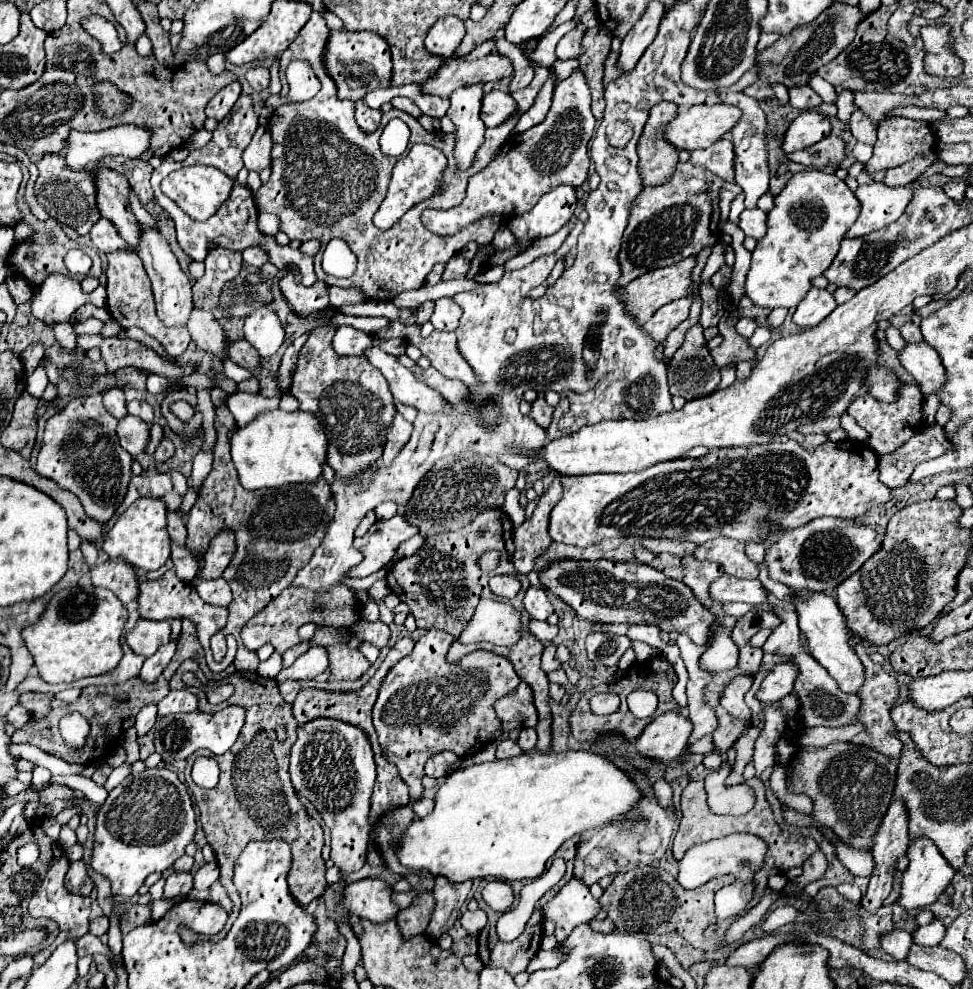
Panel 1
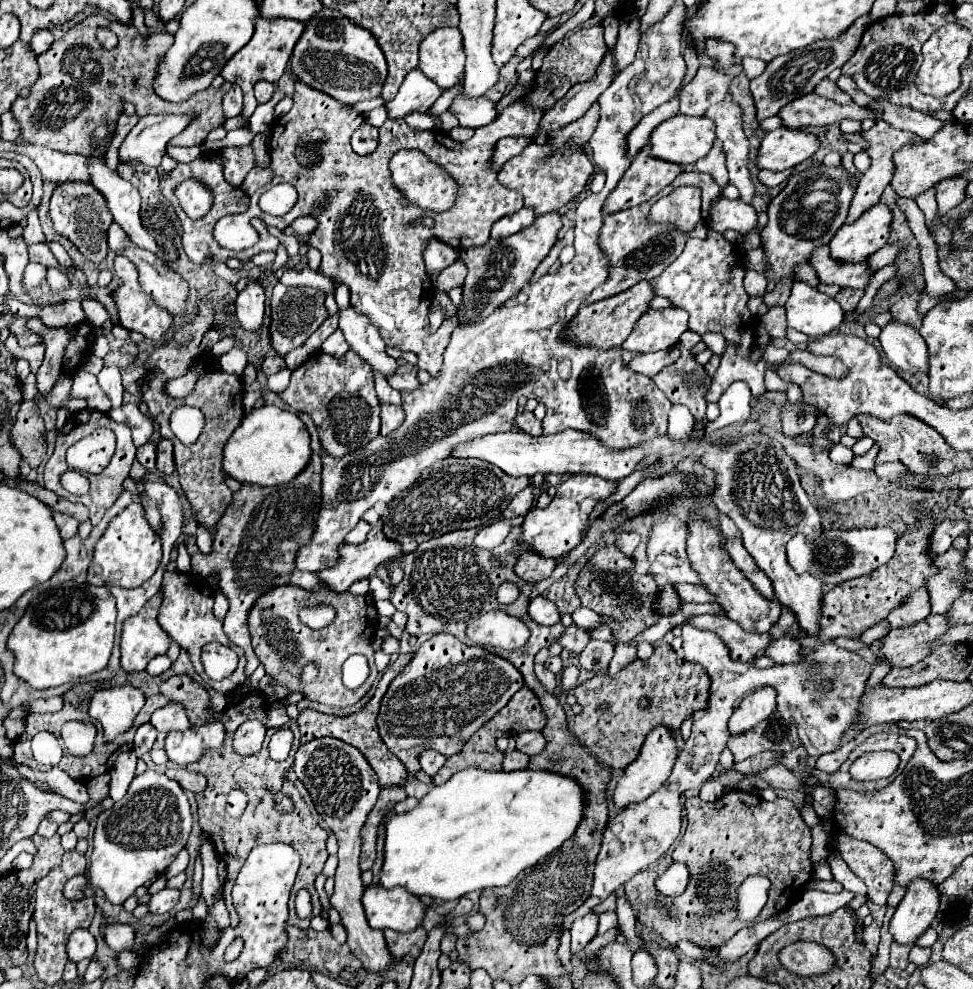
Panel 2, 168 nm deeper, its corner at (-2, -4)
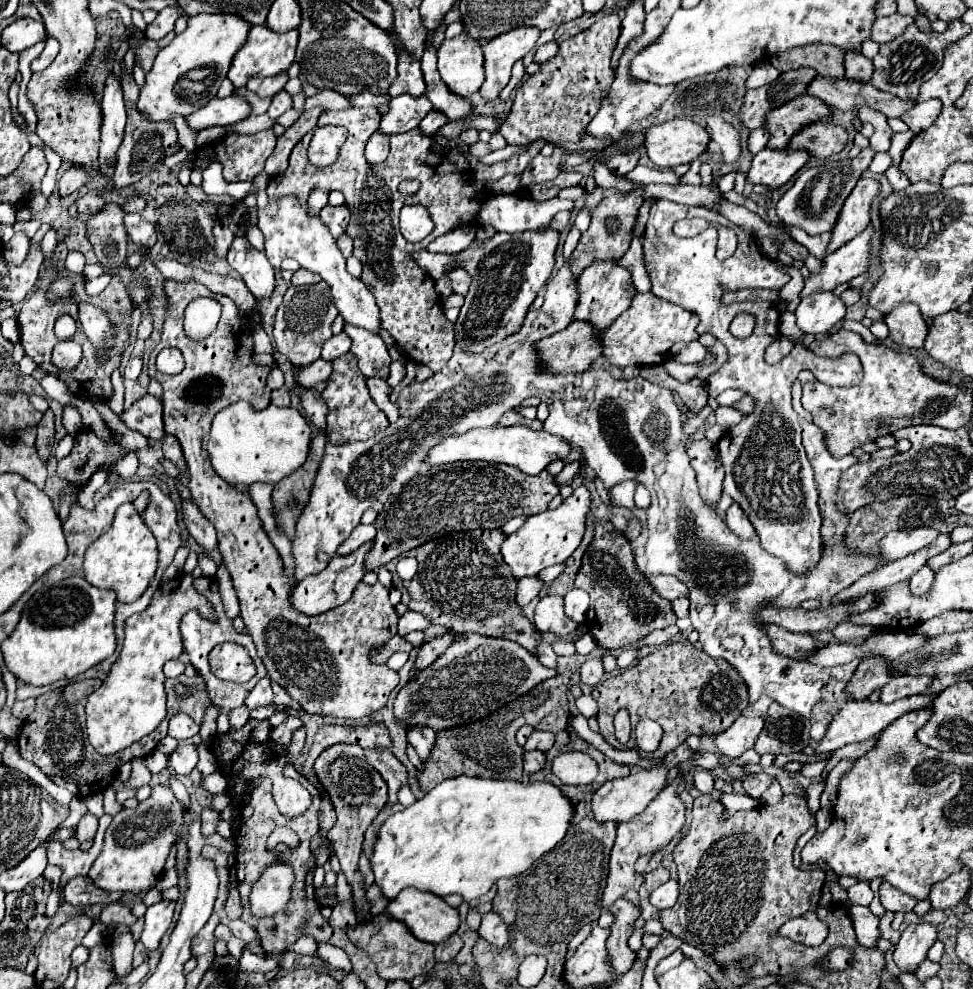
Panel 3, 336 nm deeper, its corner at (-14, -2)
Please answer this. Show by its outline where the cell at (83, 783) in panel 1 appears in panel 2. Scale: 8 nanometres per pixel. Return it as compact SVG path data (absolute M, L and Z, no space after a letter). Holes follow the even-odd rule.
M125 751L117 757L113 769L109 771L111 775L111 783L109 783L109 797L113 799L114 802L119 801L127 789L129 789L129 783L135 775L135 751Z

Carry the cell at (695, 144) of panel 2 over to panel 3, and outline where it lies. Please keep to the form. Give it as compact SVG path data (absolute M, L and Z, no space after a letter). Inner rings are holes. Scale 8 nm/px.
M673 119L645 131L645 151L657 167L677 167L695 161L709 143L709 133L689 119Z

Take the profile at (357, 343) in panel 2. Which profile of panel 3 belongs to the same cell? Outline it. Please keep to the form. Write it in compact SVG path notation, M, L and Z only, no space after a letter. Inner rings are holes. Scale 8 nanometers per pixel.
M287 195L277 201L269 201L265 207L257 207L257 225L259 225L261 233L265 235L265 255L275 269L287 257L299 261L301 267L321 275L321 279L329 285L333 301L339 309L339 315L347 323L357 325L357 327L361 325L361 327L369 329L371 333L377 333L381 323L379 323L379 307L375 303L375 297L363 285L361 279L353 277L345 269L345 257L341 255L337 241L333 239L329 227L319 219L319 215L309 213L307 203L299 201L295 195Z

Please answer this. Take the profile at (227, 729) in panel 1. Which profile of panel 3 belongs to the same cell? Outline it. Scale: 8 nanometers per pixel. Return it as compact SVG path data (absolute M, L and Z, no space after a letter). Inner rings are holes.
M189 743L177 747L177 751L171 753L169 765L177 775L189 775L197 765L197 749Z

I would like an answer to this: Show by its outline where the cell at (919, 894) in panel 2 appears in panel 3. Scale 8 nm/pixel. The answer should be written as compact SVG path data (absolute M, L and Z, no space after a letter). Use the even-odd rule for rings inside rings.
M917 921L909 925L903 933L899 943L893 951L895 965L905 973L915 973L921 961L927 957L929 947L937 941L935 927L927 925L925 921Z

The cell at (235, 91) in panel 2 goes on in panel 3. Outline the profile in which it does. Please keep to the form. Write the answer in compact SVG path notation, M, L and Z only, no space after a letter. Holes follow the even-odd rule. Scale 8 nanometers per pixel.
M279 73L279 75L275 75L275 77L265 77L265 79L257 79L257 77L255 77L255 79L251 79L251 81L247 83L247 89L259 93L261 97L269 97L269 95L279 93L279 91L285 87L287 81L289 81L287 73Z

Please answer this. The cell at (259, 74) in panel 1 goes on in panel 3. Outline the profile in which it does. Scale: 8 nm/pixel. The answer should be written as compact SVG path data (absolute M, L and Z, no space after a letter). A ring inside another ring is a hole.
M279 91L279 93L273 97L273 103L271 103L271 107L269 107L267 115L269 115L271 119L277 119L277 117L279 117L279 115L283 115L285 111L289 111L291 107L293 107L291 95L289 95L287 91Z

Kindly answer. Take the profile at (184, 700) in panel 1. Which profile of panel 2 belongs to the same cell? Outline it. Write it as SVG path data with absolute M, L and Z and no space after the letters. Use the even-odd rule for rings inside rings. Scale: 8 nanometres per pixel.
M169 703L161 709L157 709L153 715L151 715L151 723L155 725L155 729L159 733L169 733L169 731L183 731L189 727L189 717L187 717L187 711L181 703Z

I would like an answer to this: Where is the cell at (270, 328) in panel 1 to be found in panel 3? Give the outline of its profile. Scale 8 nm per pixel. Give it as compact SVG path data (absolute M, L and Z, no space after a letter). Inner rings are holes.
M235 237L227 251L229 265L241 275L257 299L267 299L273 293L275 277L267 255L255 249L245 237Z

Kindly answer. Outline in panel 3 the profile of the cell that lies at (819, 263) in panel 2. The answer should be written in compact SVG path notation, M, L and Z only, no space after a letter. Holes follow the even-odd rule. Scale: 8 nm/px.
M789 227L789 235L793 237L793 239L797 239L803 247L807 247L807 251L811 253L811 255L815 255L817 259L823 259L825 257L825 249L827 249L827 243L829 243L829 239L831 239L831 235L829 233L821 233L821 235L807 235L803 229L799 229L799 227Z

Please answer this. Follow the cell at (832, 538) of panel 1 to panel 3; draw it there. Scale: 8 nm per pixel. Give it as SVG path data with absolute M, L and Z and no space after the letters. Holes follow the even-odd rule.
M919 527L913 531L893 531L887 533L881 541L879 541L879 555L883 555L883 563L887 561L895 561L901 559L913 551L919 551L923 547L927 547L929 543L933 543L937 539L939 531L931 529L931 527Z

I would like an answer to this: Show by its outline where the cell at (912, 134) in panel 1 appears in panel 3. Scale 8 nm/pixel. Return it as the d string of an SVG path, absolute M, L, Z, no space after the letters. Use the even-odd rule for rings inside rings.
M859 179L851 195L845 199L843 209L831 229L831 241L827 247L827 255L843 247L847 241L851 241L855 235L863 231L869 223L869 207L873 197L879 191L879 183L873 179Z

